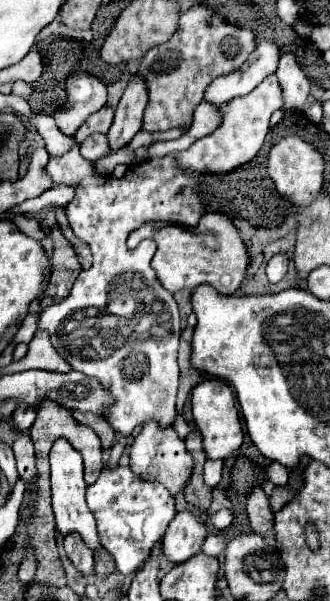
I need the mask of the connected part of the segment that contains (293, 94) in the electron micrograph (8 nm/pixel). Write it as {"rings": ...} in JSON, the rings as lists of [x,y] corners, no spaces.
{"rings":[[[284,53],[280,57],[276,75],[278,75],[280,87],[282,87],[282,95],[284,95],[282,109],[284,111],[302,111],[306,99],[310,97],[310,81],[298,67],[294,55]]]}

